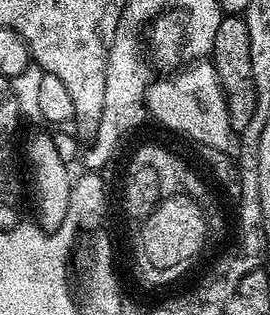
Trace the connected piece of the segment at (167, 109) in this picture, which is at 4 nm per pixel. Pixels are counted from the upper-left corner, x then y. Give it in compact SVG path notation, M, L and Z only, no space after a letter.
M194 60L186 69L181 69L170 77L158 76L145 93L144 104L150 118L154 117L173 133L182 133L183 136L198 141L198 146L210 145L222 150L230 148L229 137L234 136L234 131L212 60Z

